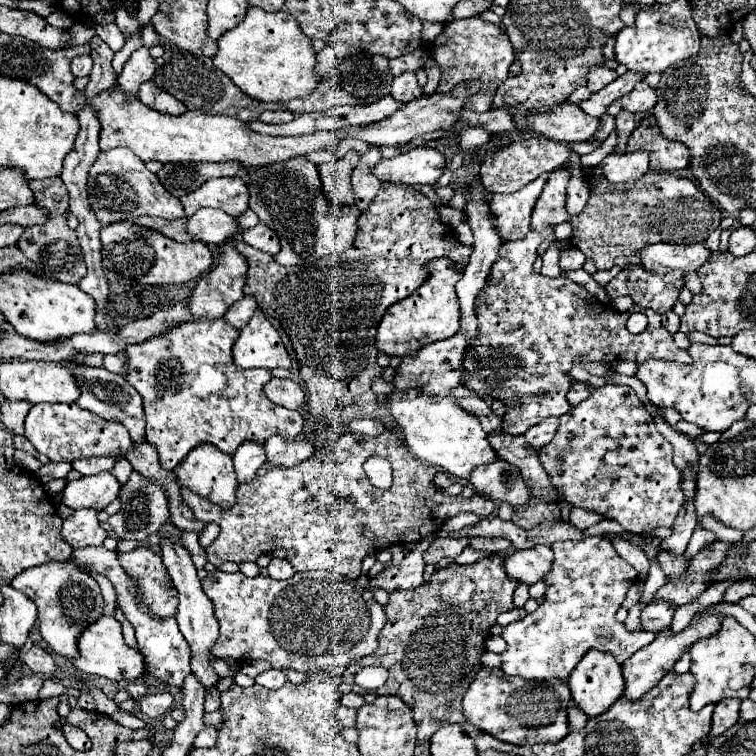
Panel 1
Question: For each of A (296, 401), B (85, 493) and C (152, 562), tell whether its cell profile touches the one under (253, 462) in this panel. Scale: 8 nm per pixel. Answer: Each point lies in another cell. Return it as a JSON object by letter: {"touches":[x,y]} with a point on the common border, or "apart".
{"A":"apart","B":"apart","C":"apart"}

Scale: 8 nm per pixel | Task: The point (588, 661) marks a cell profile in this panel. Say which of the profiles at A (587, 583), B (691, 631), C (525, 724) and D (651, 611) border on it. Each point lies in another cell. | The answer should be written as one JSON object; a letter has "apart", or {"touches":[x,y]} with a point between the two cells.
{"A":{"touches":[597,650]},"B":{"touches":[624,680]},"C":{"touches":[569,689]},"D":"apart"}

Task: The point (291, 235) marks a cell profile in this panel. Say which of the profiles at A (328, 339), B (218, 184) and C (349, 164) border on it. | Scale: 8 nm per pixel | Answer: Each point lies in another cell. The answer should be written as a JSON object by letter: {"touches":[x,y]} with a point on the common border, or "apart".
{"A":{"touches":[323,257]},"B":{"touches":[248,193]},"C":{"touches":[326,196]}}

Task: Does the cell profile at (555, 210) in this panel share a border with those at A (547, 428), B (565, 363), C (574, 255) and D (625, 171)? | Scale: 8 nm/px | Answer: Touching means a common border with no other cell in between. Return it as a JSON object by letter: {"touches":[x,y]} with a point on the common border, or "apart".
{"A":"apart","B":{"touches":[541,229]},"C":"apart","D":"apart"}

